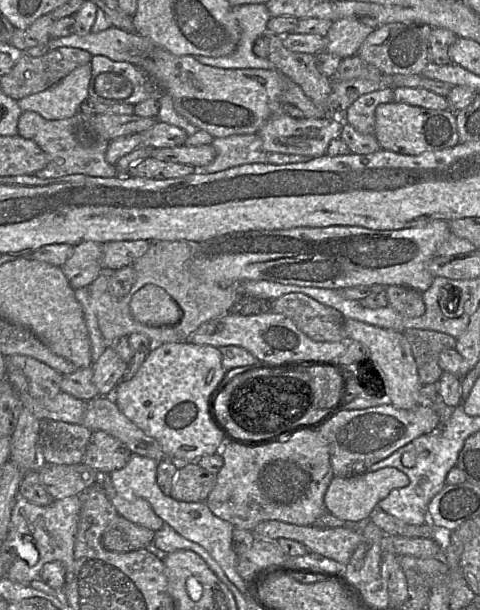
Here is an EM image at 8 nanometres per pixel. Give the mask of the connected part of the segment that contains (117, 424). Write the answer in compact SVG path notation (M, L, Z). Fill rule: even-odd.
M97 396L87 402L81 424L91 431L109 433L124 443L133 455L152 458L158 462L171 460L153 437L136 426L106 396Z

